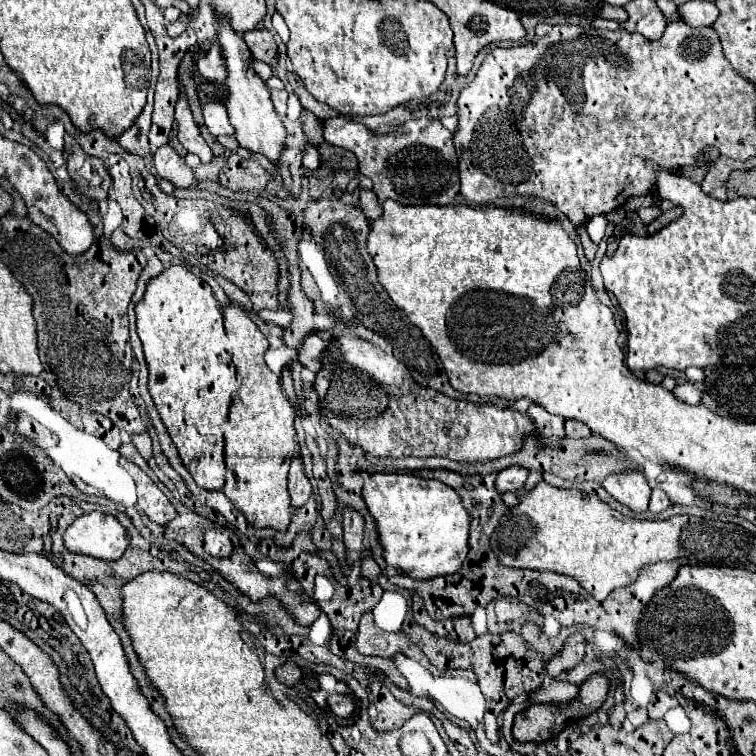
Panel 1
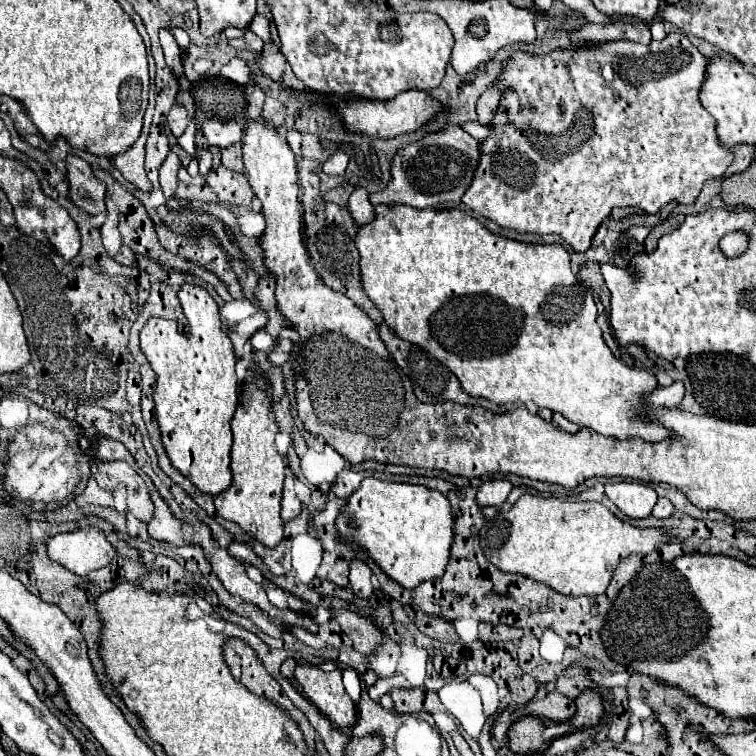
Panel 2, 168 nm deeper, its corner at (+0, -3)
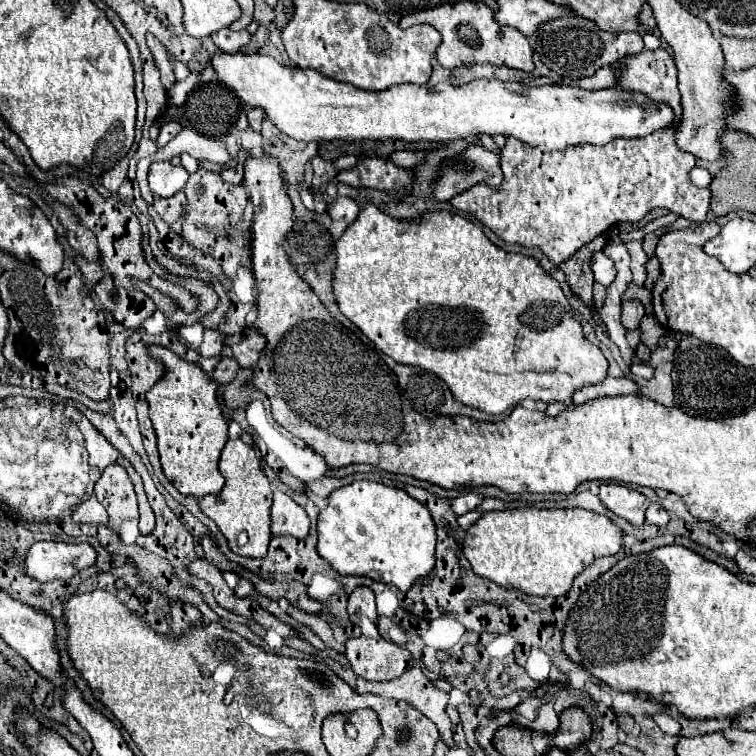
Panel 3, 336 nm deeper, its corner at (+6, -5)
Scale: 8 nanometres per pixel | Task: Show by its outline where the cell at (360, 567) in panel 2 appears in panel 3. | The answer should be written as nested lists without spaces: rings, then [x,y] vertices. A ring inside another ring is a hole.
[[[359,586],[349,596],[347,612],[353,624],[359,624],[361,616],[367,616],[373,624],[377,624],[377,610],[375,610],[375,594],[367,586]]]

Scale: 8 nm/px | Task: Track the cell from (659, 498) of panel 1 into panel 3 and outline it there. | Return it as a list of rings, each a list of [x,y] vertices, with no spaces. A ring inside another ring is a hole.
[[[653,502],[649,508],[647,508],[647,522],[649,524],[657,524],[657,526],[667,526],[669,522],[669,514],[665,512],[665,508],[657,502]]]

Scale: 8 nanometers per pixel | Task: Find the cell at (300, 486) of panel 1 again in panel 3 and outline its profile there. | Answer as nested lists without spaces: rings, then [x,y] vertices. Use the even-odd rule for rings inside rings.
[[[273,492],[271,506],[271,534],[273,536],[293,536],[305,538],[309,532],[309,518],[305,510],[295,504],[287,494]]]

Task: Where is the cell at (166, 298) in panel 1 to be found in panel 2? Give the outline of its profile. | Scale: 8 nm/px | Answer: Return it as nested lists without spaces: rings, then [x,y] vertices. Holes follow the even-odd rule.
[[[189,282],[181,284],[175,294],[185,312],[189,334],[181,334],[171,320],[149,318],[141,330],[141,350],[157,374],[153,398],[171,464],[201,492],[217,496],[231,486],[229,450],[233,432],[229,422],[237,408],[237,356],[211,294]]]

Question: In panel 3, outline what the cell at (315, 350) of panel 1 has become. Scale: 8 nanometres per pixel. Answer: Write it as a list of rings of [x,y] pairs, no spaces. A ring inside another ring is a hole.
[[[249,326],[243,330],[243,340],[231,346],[233,358],[241,368],[253,368],[263,348],[265,348],[265,338],[255,328]]]

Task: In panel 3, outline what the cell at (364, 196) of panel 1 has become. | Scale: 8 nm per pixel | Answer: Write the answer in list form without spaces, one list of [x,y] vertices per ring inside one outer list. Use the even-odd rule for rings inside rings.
[[[337,198],[337,200],[333,200],[329,204],[327,214],[333,220],[345,220],[347,224],[351,224],[359,216],[359,206],[357,206],[357,202],[353,198]]]

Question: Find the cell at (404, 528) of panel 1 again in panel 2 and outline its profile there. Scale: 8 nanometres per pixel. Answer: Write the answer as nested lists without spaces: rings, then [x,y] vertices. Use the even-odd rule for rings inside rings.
[[[365,478],[347,498],[347,506],[337,520],[343,538],[357,540],[379,568],[403,588],[415,588],[425,580],[439,580],[451,558],[455,538],[455,516],[449,500],[427,486],[383,482]]]

